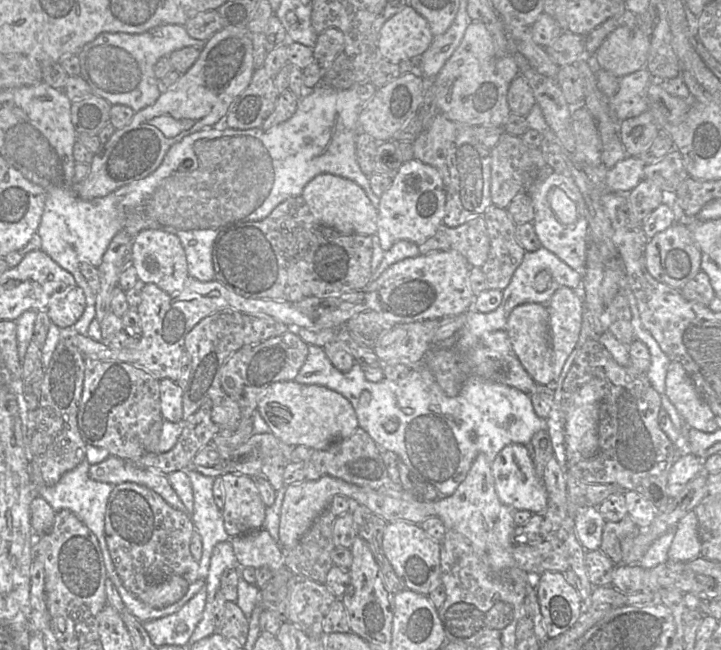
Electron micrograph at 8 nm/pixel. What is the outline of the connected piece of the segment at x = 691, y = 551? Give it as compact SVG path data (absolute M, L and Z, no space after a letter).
M689 511L676 525L676 533L668 551L669 559L688 561L701 556L698 518L695 511Z

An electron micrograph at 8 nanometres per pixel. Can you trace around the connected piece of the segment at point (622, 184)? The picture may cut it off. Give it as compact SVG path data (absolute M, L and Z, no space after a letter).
M629 156L607 169L606 189L615 193L627 193L643 179L644 163L636 156Z

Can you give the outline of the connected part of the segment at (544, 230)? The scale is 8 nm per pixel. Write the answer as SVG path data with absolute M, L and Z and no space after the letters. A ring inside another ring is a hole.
M551 171L528 194L530 195L534 212L531 223L540 245L557 256L572 269L581 271L585 264L586 249L589 243L589 226L585 217L584 200L574 179L570 176L561 175ZM553 188L561 188L561 190L576 204L576 220L573 223L562 225L551 213L547 195Z

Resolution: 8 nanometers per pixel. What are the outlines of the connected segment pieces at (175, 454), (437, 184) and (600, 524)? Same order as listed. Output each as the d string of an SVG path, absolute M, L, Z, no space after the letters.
M207 400L204 404L200 406L200 408L193 413L186 421L184 421L184 428L175 444L175 446L165 453L144 453L136 460L129 460L134 461L134 463L143 469L150 469L156 473L162 473L163 475L168 475L175 471L185 471L187 469L191 469L191 462L195 455L206 445L210 444L213 437L221 430L218 425L216 425L211 420L211 409L212 409L212 402L211 400Z
M418 160L405 161L389 188L379 197L376 235L383 251L400 240L420 245L432 237L444 217L445 191L438 171Z
M585 506L579 509L574 518L574 529L586 551L600 548L605 523L606 520L596 506Z

